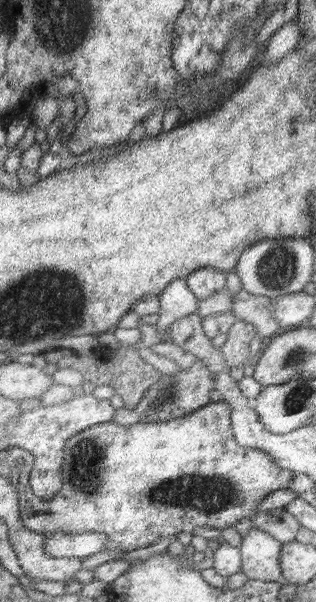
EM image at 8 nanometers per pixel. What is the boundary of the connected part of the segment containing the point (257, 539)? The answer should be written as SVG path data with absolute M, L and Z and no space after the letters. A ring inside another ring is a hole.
M252 527L242 538L240 546L243 560L241 571L252 580L280 580L284 577L281 565L283 545L271 534Z

